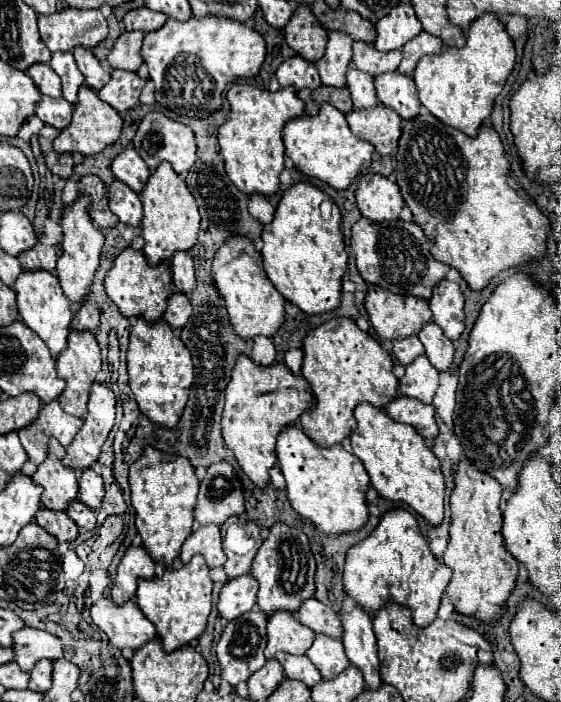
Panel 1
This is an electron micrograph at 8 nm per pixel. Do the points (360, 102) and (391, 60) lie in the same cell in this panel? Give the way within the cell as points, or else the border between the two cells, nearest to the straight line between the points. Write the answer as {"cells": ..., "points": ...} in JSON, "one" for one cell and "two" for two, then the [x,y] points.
{"cells":"two","points":[[351,64],[354,64],[355,68],[361,69],[363,72],[369,73],[371,76],[374,76]]}

